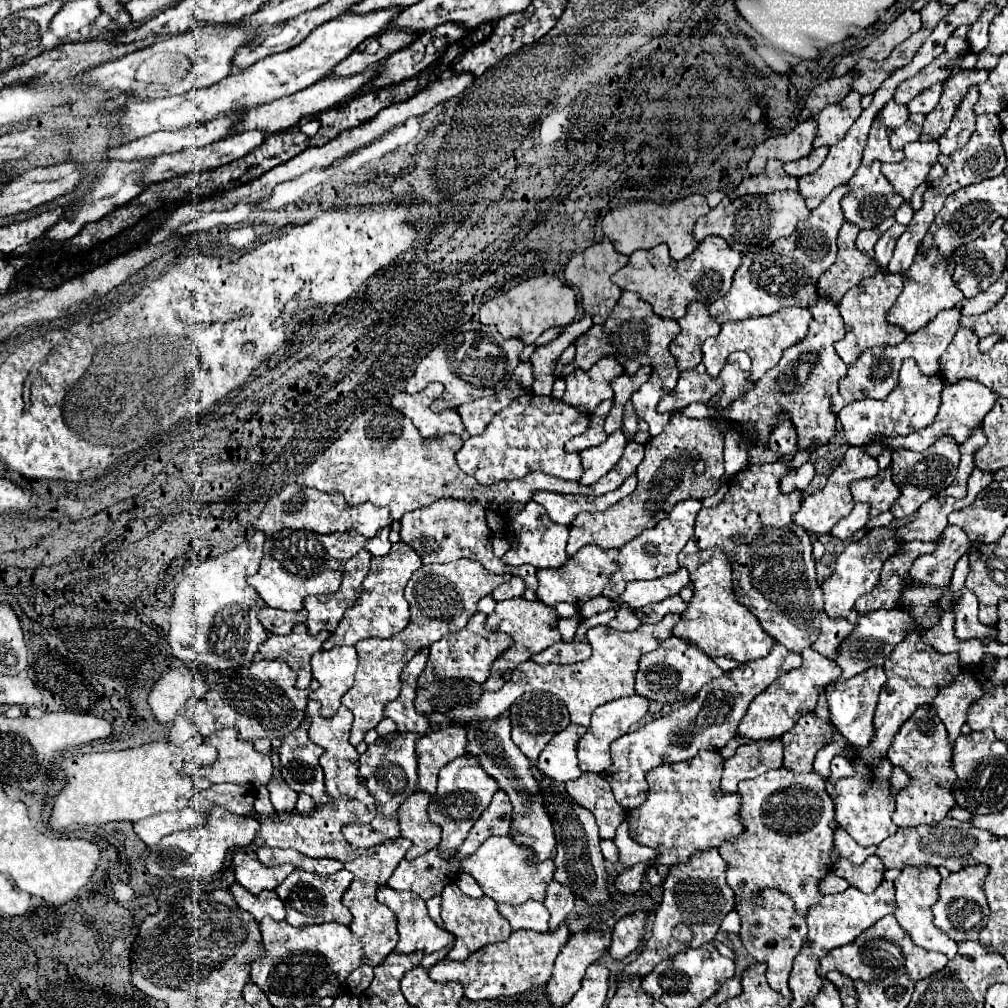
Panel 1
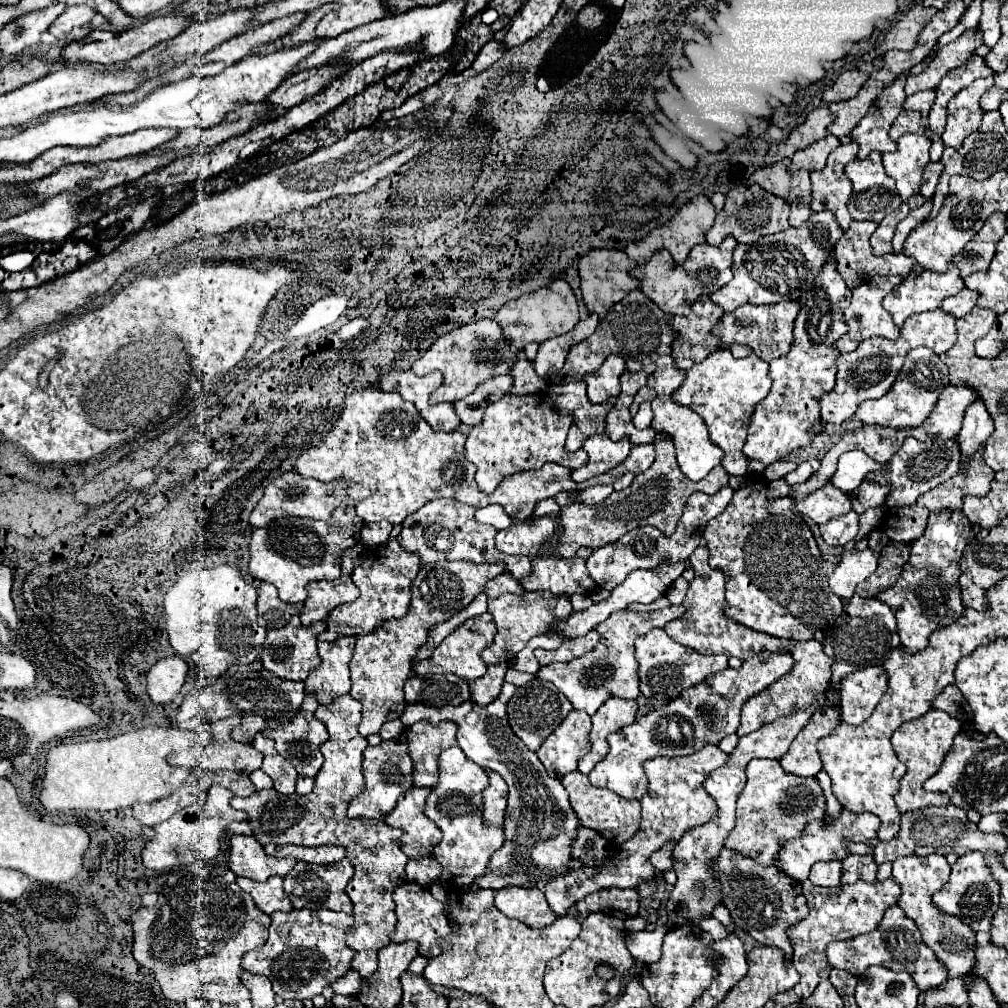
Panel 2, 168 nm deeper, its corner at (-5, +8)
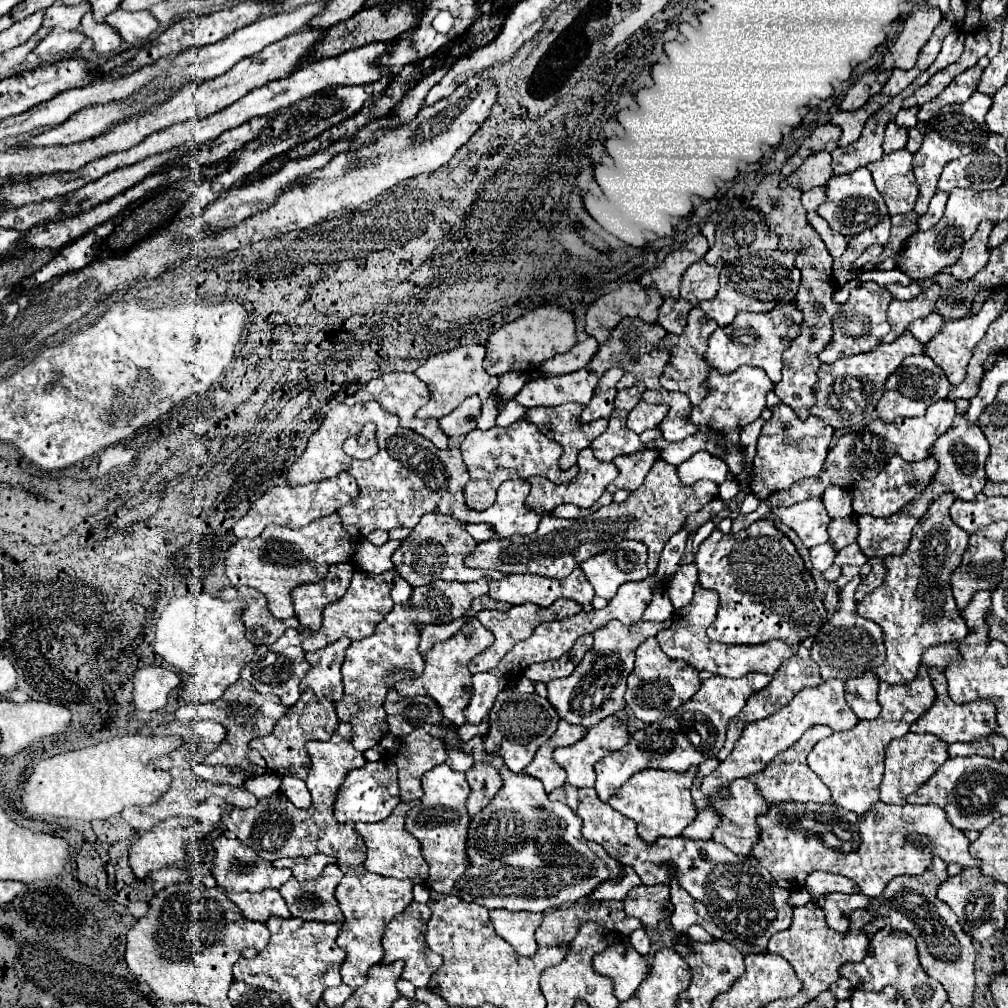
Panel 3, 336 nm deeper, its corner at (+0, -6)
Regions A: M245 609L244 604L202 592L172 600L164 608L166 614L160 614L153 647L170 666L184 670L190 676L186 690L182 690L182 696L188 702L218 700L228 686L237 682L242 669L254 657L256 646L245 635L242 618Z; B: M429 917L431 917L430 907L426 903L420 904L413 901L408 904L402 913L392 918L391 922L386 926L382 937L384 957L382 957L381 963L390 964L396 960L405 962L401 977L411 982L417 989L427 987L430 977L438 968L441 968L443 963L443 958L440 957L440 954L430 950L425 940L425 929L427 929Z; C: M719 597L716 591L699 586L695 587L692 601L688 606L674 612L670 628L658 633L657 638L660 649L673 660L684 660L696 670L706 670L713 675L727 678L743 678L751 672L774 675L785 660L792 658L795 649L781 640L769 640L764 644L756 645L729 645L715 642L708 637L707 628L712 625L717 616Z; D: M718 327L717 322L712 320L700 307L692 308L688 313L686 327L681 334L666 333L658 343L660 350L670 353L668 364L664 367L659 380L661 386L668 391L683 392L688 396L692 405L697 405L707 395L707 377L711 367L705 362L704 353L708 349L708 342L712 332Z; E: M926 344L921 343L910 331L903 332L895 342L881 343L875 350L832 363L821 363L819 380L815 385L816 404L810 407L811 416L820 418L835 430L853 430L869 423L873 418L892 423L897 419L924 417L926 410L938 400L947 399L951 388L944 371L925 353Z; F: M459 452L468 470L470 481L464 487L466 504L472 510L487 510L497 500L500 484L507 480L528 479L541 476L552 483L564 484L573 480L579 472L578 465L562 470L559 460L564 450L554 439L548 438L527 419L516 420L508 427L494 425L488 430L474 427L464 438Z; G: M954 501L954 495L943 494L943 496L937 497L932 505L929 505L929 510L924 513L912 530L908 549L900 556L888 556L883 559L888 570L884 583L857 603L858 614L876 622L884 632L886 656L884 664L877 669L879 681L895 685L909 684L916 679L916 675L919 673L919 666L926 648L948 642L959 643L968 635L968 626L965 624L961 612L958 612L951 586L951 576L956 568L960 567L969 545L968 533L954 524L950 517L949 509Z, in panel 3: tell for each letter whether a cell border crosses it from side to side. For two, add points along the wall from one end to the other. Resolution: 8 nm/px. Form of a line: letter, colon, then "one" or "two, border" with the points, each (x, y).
A: one
B: one
C: one
D: one
E: two, border (924, 353), (907, 356), (885, 380), (884, 391), (875, 405), (875, 416)
F: one
G: one

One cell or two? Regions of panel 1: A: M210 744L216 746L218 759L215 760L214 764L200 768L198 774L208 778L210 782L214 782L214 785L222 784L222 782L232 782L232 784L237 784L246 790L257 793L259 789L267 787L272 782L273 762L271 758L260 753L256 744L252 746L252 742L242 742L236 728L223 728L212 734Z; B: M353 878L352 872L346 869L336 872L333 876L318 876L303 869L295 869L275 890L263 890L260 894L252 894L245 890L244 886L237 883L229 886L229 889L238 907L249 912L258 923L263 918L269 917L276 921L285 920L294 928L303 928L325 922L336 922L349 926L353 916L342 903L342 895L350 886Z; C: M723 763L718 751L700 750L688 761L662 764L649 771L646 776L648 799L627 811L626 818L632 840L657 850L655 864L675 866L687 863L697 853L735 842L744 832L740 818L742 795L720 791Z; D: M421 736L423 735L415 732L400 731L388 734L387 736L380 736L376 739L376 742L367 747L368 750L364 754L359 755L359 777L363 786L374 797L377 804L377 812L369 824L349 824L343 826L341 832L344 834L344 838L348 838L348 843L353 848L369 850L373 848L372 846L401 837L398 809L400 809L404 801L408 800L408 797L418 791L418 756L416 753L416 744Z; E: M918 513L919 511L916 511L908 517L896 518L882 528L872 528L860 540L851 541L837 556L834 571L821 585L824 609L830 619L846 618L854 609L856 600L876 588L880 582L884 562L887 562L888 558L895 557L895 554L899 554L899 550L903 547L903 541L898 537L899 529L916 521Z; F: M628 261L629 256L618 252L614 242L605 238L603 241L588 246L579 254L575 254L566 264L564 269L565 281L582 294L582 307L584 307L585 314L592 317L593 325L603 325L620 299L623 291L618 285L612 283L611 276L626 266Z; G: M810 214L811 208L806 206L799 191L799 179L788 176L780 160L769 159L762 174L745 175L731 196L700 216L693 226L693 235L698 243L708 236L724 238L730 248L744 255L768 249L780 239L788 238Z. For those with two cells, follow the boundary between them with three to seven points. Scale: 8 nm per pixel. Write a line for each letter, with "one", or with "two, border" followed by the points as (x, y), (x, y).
A: one
B: two, border (275, 890), (285, 909), (285, 919)
C: one
D: one
E: one
F: one
G: two, border (798, 191), (776, 190), (763, 194), (744, 194), (735, 198), (731, 195)

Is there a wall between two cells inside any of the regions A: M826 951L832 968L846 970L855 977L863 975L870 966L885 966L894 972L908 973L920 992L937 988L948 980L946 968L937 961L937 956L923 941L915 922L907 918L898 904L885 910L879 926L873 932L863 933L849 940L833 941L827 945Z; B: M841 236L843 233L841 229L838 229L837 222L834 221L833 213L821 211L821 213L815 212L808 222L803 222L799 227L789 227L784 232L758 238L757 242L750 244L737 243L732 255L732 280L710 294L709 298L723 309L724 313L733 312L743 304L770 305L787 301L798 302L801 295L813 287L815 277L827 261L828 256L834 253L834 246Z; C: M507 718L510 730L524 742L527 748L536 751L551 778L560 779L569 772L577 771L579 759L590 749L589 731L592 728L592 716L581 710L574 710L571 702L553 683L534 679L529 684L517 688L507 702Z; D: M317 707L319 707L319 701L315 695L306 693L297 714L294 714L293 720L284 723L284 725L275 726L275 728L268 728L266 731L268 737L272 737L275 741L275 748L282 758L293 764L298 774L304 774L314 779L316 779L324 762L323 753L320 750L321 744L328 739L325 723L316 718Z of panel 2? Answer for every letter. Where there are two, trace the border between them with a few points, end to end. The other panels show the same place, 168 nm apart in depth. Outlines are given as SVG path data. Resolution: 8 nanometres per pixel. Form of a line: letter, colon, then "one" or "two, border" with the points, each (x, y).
A: one
B: one
C: two, border (573, 709), (544, 738), (536, 751)
D: one

